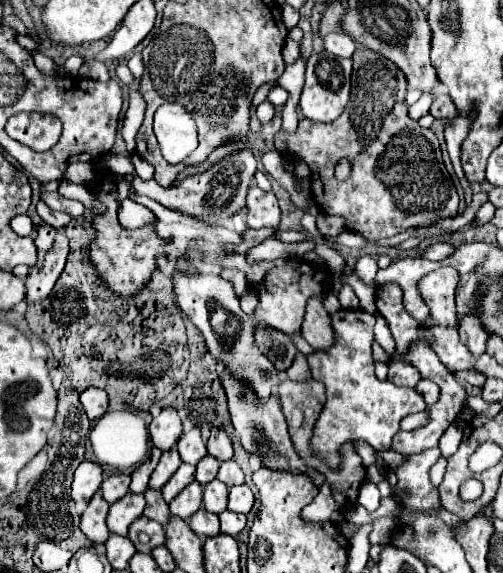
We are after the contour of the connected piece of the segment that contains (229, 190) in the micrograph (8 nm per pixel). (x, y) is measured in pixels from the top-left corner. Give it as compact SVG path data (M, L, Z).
M246 150L242 154L236 154L228 160L222 160L214 166L210 166L204 174L196 174L196 176L190 176L186 178L184 182L178 184L178 188L162 188L158 186L154 180L142 180L136 170L134 170L134 164L130 162L128 156L118 156L118 154L110 154L110 156L104 156L108 168L112 172L120 172L120 174L132 174L134 176L134 188L136 188L136 194L144 194L156 202L160 202L162 206L166 208L172 208L172 210L178 210L182 214L188 214L188 216L194 216L194 218L200 218L208 224L216 224L218 220L222 218L230 218L234 216L236 212L242 210L244 206L244 198L246 198L246 192L250 188L250 182L252 182L252 176L256 172L256 158Z

